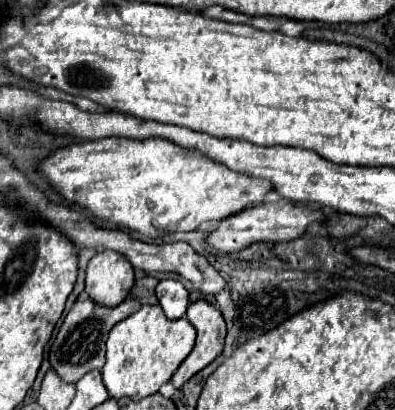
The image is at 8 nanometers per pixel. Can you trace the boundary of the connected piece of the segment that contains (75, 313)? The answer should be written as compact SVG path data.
M128 296L120 306L114 306L114 308L106 308L106 306L98 306L90 300L78 300L74 304L74 308L66 314L60 330L58 330L58 336L54 340L54 344L50 346L50 354L48 354L48 360L52 364L52 370L68 384L76 384L86 372L94 370L94 368L102 368L104 366L104 352L106 352L106 338L108 338L108 332L110 328L132 316L136 310L140 310L140 302L132 296Z

